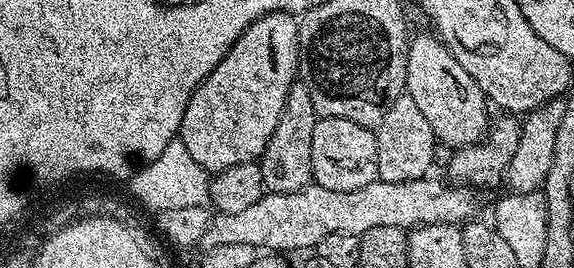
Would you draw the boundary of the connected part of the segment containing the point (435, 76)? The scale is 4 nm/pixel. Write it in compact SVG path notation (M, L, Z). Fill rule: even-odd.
M414 34L410 38L405 94L409 95L411 101L415 101L415 105L423 112L423 118L431 125L431 133L440 146L442 143L443 146L449 147L448 149L456 149L478 143L480 139L485 138L485 132L491 122L486 97L479 89L479 85L475 85L475 81L471 81L471 73L467 73L467 69L463 69L463 65L459 65L459 61L455 61L453 54L436 34Z

